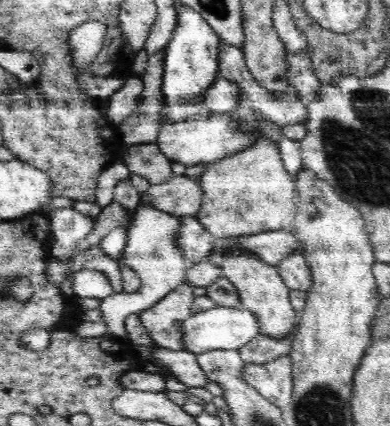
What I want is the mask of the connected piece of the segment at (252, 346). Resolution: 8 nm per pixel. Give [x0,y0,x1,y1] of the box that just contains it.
[237,326,299,364]

